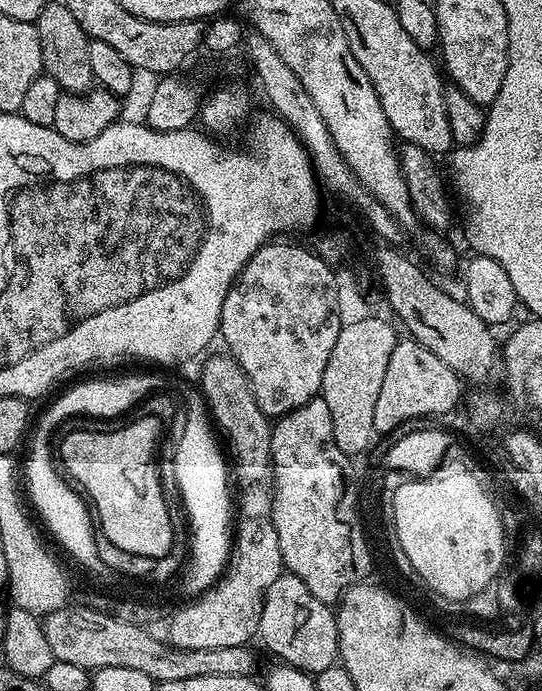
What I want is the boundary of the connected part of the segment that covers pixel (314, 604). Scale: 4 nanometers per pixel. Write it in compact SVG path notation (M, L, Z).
M291 574L280 575L274 582L274 586L270 586L262 606L258 640L277 656L275 658L277 661L290 664L293 668L301 668L309 674L321 672L337 663L340 654L340 639L336 629L335 611L329 605L323 604L318 598L314 598L314 594L310 594L310 590L306 590L306 582L302 582L302 578Z

